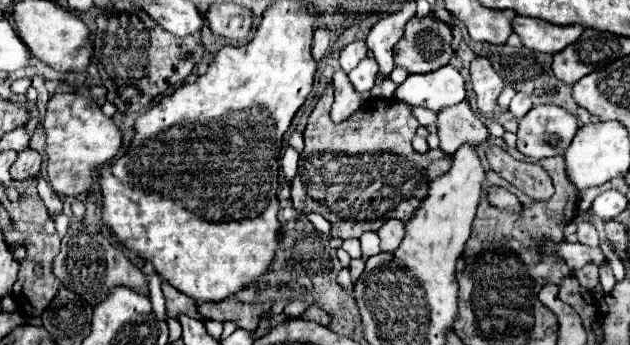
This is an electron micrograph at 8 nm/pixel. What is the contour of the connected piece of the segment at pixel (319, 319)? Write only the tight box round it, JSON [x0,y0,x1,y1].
[300,307,332,325]

